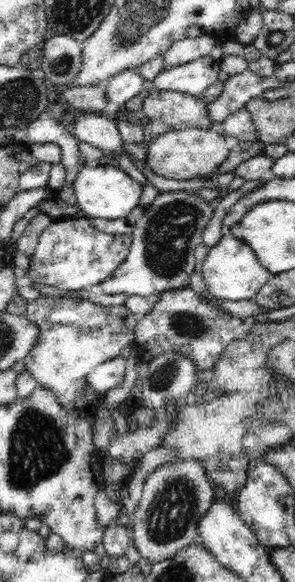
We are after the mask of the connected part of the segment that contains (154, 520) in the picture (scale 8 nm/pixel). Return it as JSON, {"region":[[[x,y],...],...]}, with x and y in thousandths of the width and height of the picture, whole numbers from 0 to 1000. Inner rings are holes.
{"region":[[[610,790],[529,804],[492,825],[475,863],[454,875],[447,919],[475,955],[519,971],[675,930],[675,893],[722,868],[729,849],[729,833],[671,790]]]}

